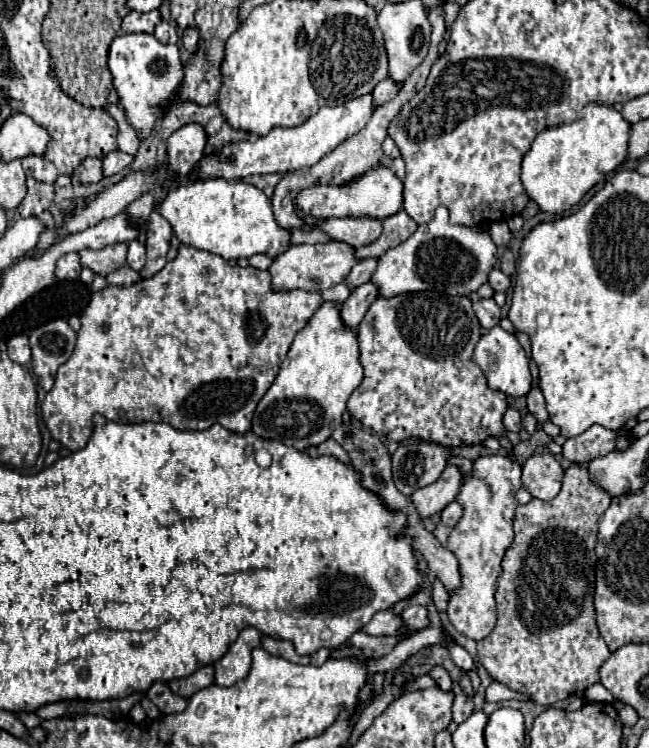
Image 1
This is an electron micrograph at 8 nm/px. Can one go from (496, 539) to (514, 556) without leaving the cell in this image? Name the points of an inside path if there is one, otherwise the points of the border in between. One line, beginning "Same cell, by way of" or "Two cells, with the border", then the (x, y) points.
Two cells, with the border (492, 633), (497, 620), (496, 601), (494, 598), (496, 582), (502, 571), (501, 561), (503, 555), (514, 539), (512, 524), (518, 504)

